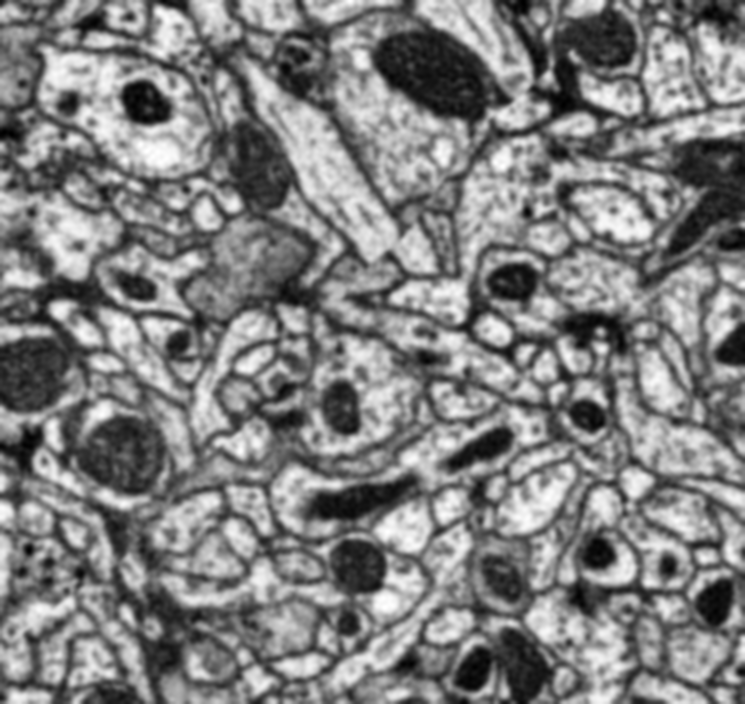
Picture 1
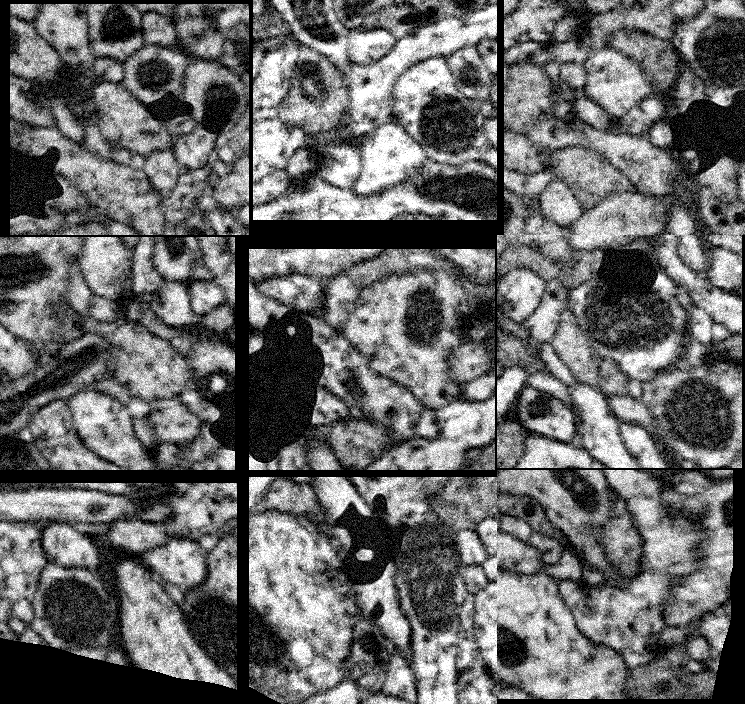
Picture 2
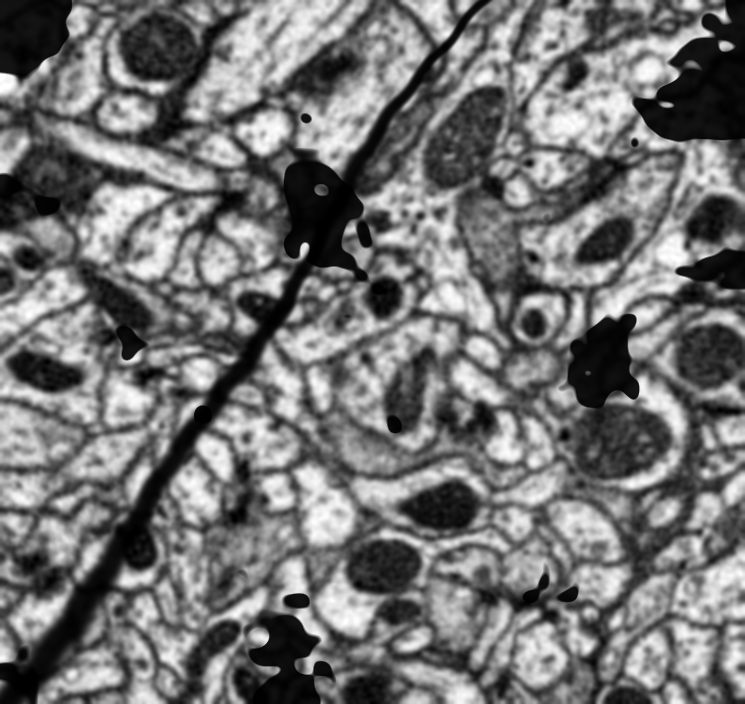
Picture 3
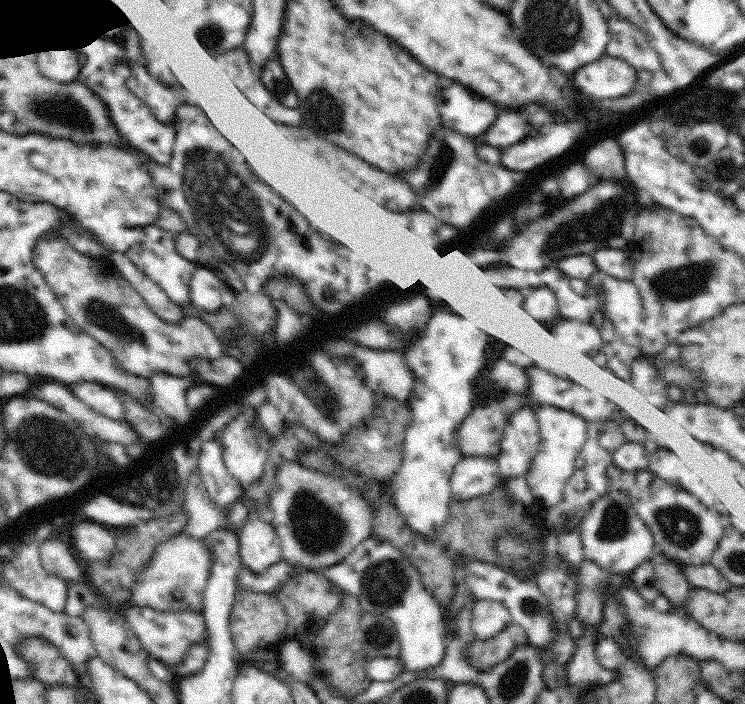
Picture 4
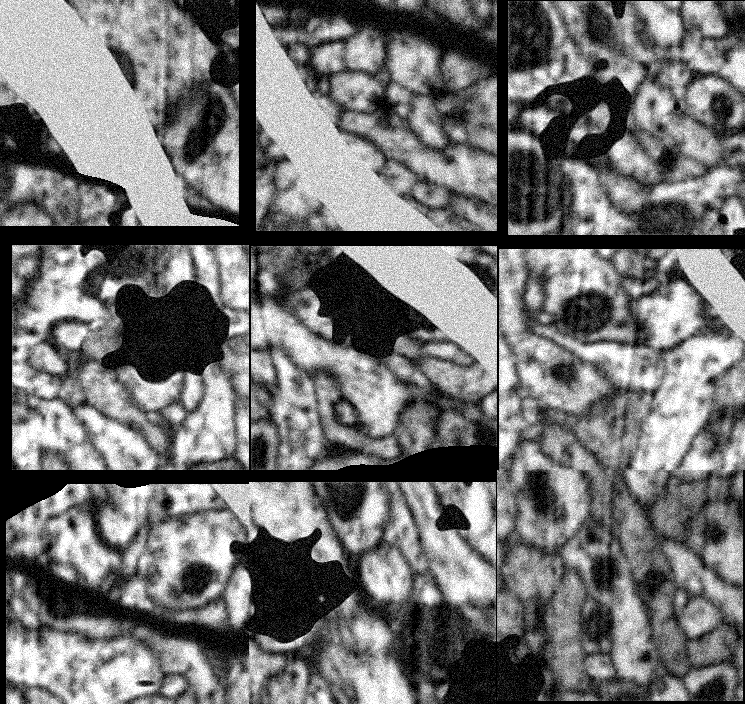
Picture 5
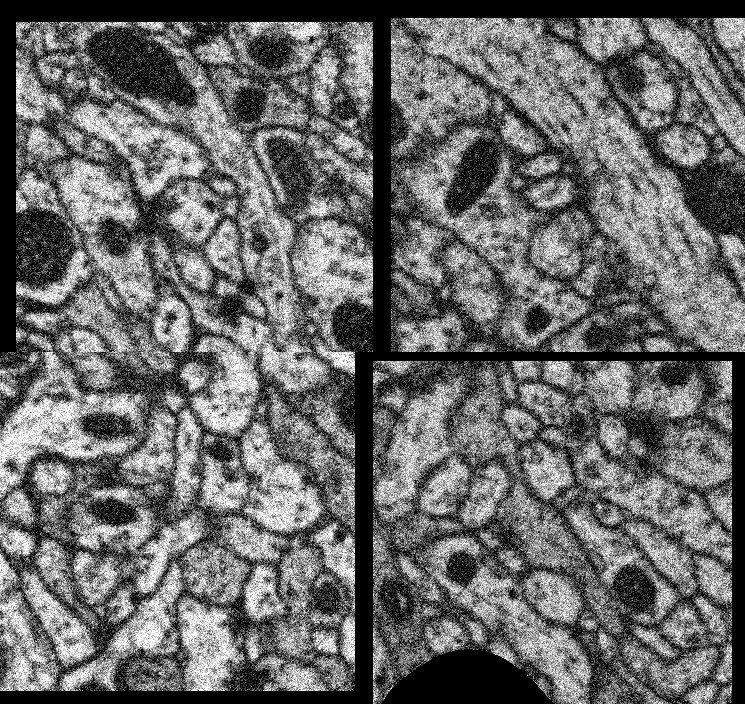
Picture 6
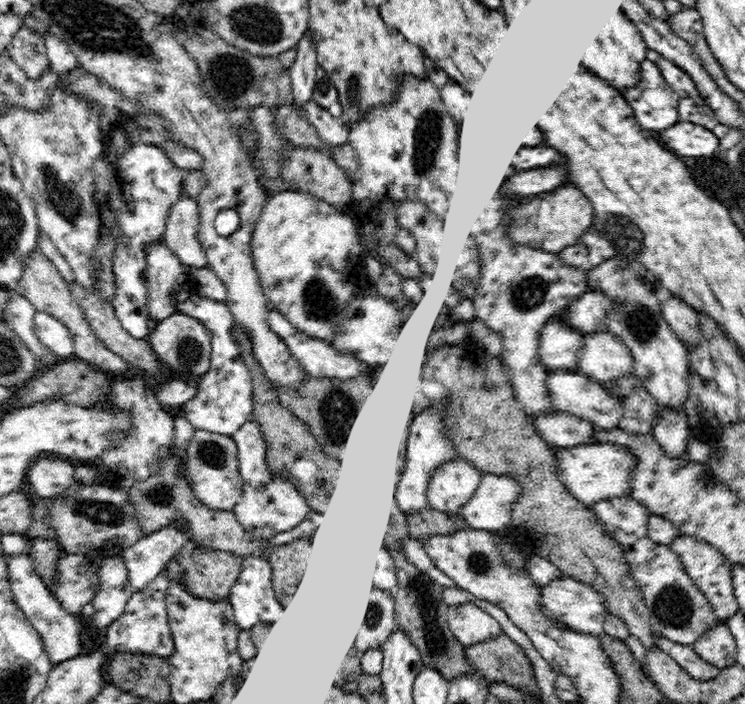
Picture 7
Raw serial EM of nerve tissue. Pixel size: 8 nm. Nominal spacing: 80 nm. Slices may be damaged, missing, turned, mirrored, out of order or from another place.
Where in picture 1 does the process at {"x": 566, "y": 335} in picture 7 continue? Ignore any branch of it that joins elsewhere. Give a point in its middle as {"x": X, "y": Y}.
{"x": 547, "y": 368}

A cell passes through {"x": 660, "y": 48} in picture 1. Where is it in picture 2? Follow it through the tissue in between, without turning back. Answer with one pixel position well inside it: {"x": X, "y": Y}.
{"x": 17, "y": 558}

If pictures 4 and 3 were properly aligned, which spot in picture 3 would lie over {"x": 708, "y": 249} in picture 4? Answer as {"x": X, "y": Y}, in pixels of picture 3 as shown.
{"x": 28, "y": 349}

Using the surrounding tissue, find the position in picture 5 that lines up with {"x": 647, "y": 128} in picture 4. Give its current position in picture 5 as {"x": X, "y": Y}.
{"x": 425, "y": 685}

